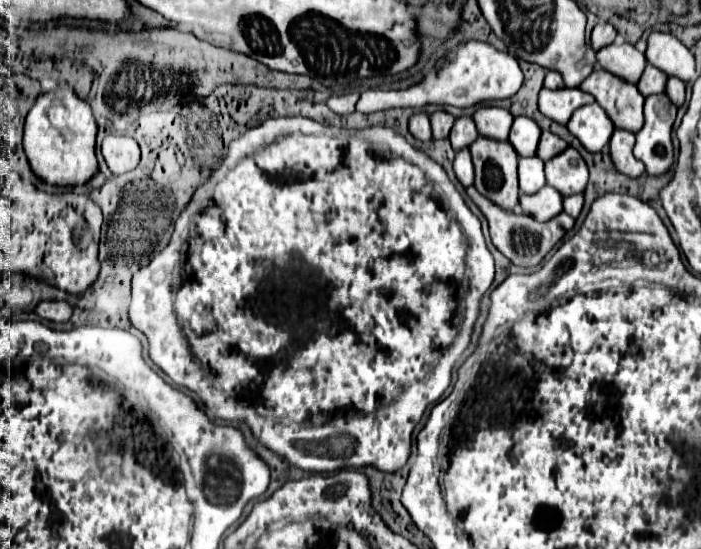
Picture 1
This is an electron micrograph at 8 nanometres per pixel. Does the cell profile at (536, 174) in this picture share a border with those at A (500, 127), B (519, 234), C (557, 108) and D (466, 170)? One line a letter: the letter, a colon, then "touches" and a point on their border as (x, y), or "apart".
A: apart
B: apart
C: apart
D: apart

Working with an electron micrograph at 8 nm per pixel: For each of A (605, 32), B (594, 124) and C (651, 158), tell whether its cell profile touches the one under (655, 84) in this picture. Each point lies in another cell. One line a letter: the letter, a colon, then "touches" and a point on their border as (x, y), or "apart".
A: apart
B: apart
C: touches (654, 94)

